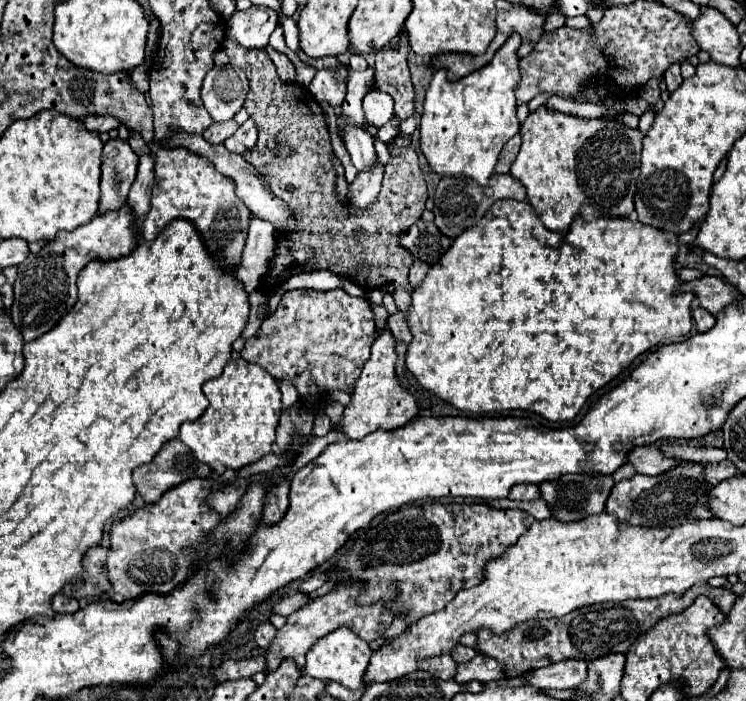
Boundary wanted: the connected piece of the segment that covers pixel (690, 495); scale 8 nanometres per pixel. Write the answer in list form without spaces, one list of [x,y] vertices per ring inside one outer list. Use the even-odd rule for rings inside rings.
[[[682,462],[660,476],[634,474],[630,480],[622,480],[612,488],[606,502],[606,512],[614,514],[624,524],[646,528],[680,526],[692,520],[714,518],[714,512],[710,512],[708,506],[708,494],[712,486],[706,484],[704,468],[706,464],[702,462]]]

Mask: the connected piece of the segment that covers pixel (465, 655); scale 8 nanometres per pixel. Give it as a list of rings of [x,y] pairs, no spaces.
[[[458,644],[458,646],[454,648],[454,652],[452,652],[452,660],[454,660],[456,664],[460,664],[460,662],[470,662],[474,656],[476,656],[474,648],[468,648],[468,646],[462,646],[462,644]]]

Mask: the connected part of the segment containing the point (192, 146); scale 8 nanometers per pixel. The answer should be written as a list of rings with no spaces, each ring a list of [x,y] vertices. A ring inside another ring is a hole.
[[[174,136],[174,140],[170,140],[170,142],[164,144],[164,146],[170,146],[170,148],[184,146],[184,148],[188,148],[188,150],[194,152],[194,154],[206,156],[222,174],[230,176],[230,178],[236,182],[236,194],[238,194],[238,198],[242,198],[242,202],[248,206],[248,210],[250,210],[256,218],[270,222],[278,232],[294,232],[294,230],[296,230],[298,220],[296,220],[296,216],[292,214],[290,206],[288,206],[286,202],[278,200],[278,196],[272,194],[272,190],[270,190],[270,186],[266,184],[264,176],[262,176],[258,170],[254,170],[240,154],[226,152],[224,144],[208,144],[202,136]]]

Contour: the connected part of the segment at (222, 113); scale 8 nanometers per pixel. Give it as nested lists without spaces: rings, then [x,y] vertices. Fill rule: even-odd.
[[[214,66],[202,82],[202,102],[214,122],[224,122],[234,118],[234,114],[244,106],[248,94],[246,74],[242,68]]]

